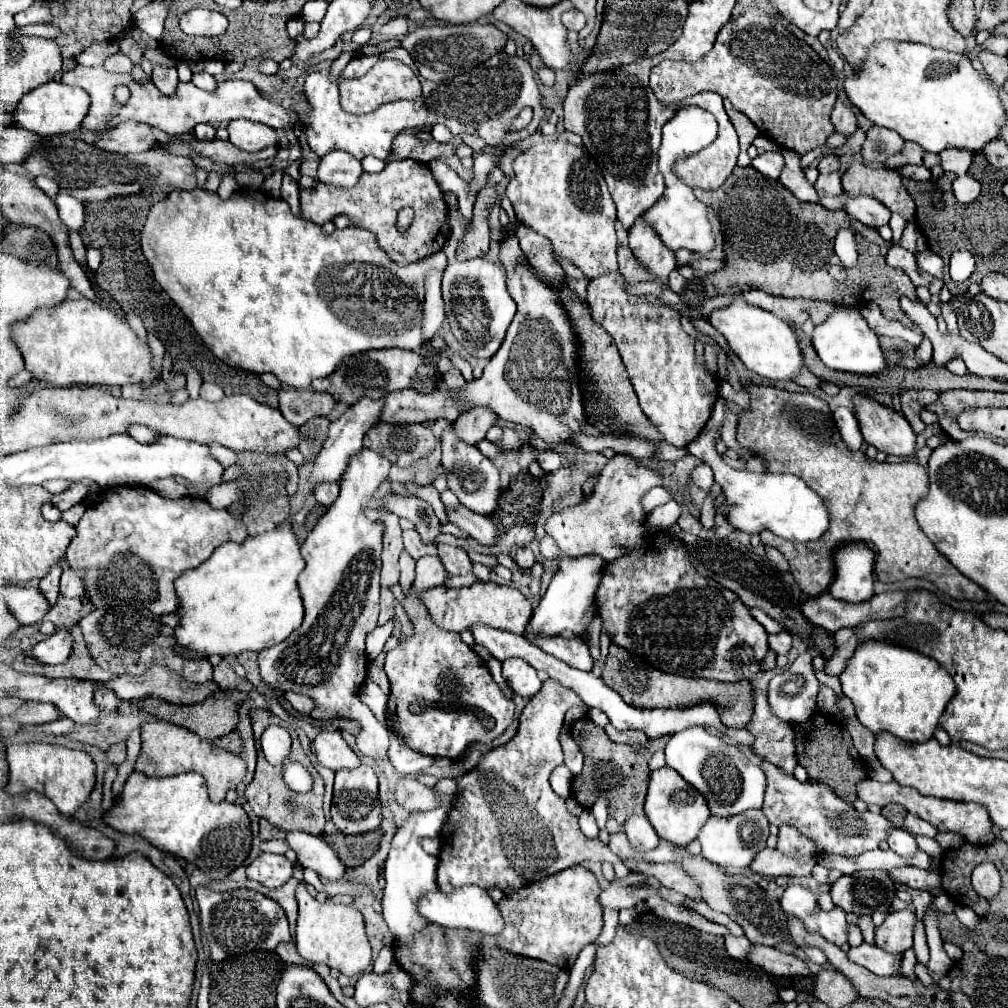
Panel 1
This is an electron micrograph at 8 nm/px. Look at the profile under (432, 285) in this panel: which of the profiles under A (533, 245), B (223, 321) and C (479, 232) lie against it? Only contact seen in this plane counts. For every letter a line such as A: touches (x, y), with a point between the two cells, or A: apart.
A: apart
B: touches (421, 330)
C: apart

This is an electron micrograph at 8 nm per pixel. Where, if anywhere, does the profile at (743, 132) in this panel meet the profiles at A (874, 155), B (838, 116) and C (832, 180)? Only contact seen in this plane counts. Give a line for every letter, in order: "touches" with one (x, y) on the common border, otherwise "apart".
A: apart
B: apart
C: apart

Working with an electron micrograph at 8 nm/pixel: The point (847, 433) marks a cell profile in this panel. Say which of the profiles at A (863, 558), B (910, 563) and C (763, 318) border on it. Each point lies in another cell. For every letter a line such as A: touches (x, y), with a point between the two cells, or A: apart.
A: apart
B: touches (840, 435)
C: apart

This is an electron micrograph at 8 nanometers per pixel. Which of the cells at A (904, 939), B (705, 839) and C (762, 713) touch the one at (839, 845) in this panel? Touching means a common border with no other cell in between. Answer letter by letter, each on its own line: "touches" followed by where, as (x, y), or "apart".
A: apart
B: touches (765, 816)
C: touches (769, 762)

